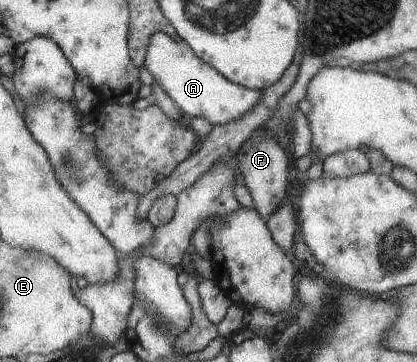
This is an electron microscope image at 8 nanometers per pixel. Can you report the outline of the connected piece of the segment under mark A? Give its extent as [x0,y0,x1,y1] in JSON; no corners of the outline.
[144,32,261,125]

